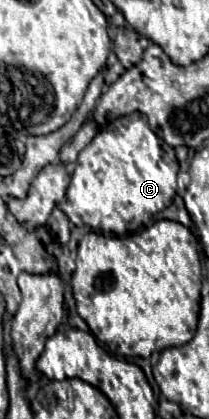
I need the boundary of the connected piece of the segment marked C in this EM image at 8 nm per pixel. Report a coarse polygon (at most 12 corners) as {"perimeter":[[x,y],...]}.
{"perimeter":[[143,113],[100,129],[58,207],[113,235],[171,205],[174,148]]}

